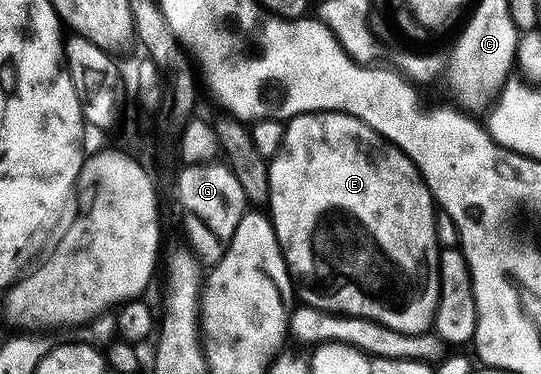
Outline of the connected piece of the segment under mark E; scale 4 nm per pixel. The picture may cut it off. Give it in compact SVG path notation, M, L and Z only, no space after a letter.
M302 113L290 118L283 130L283 146L269 161L269 216L283 258L287 260L287 269L291 273L294 288L299 293L299 301L327 313L338 313L345 317L364 317L393 327L393 331L402 333L426 333L435 324L435 312L439 302L439 250L441 248L435 230L437 206L431 196L423 176L413 162L399 150L392 141L386 141L377 131L373 131L361 119L348 113Z

